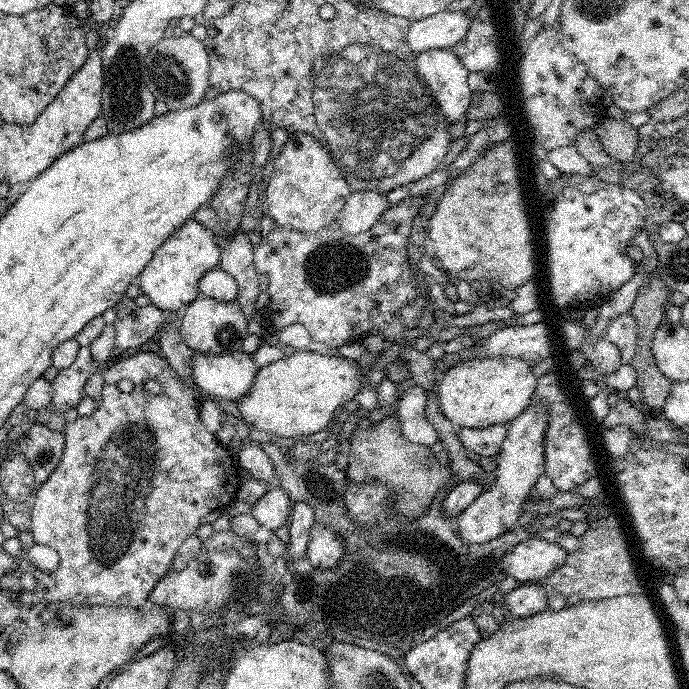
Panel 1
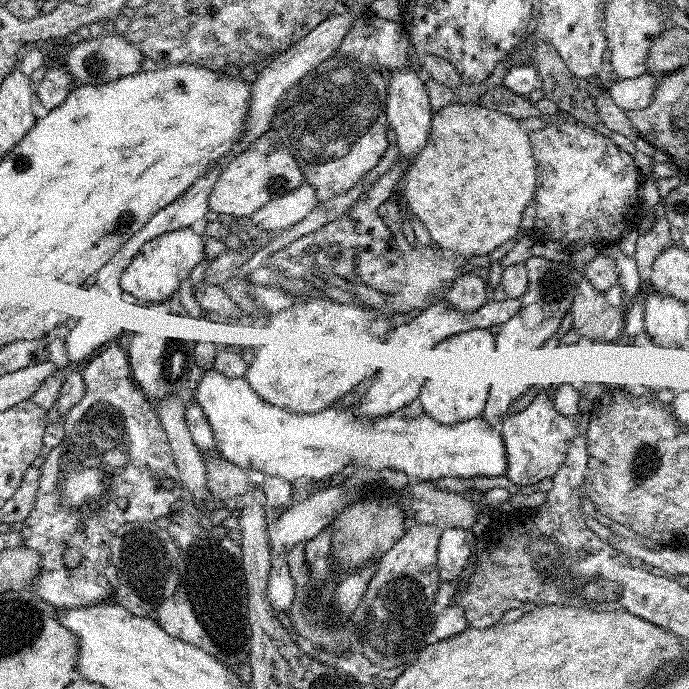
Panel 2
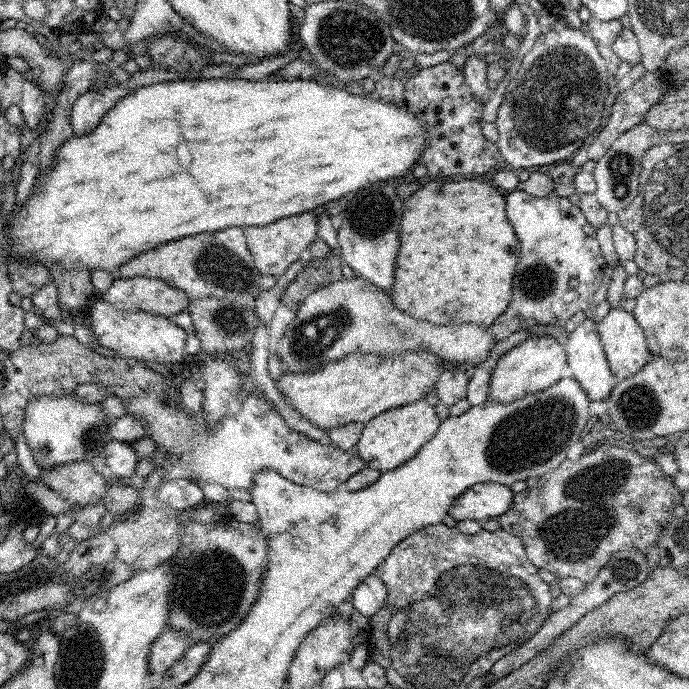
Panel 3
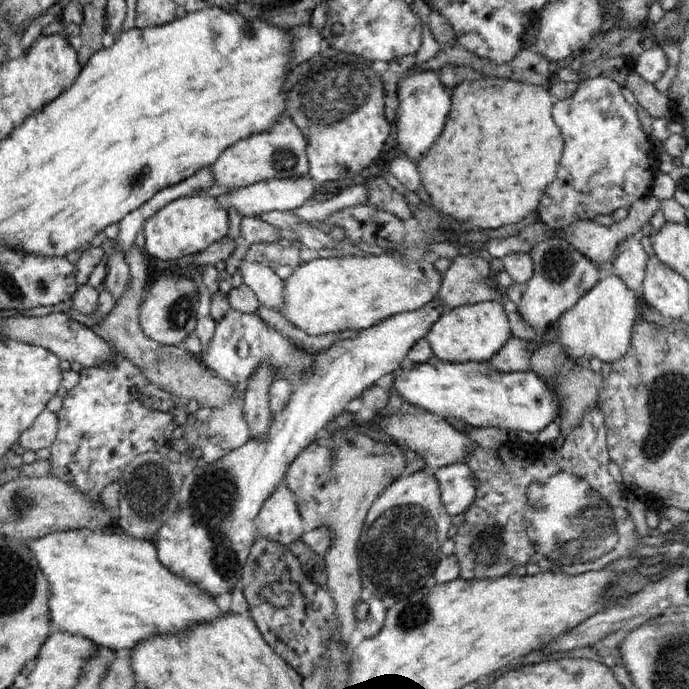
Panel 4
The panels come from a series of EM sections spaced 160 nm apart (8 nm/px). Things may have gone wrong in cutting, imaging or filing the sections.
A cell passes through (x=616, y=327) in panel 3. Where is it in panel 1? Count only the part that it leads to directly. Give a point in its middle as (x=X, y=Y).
(x=681, y=358)

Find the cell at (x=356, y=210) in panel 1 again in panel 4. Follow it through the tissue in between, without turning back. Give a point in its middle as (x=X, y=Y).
(x=274, y=195)

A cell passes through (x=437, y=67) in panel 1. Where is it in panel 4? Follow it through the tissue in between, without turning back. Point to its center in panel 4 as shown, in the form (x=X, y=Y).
(x=425, y=103)

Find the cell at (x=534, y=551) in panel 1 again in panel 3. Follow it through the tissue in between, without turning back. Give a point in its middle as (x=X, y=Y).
(x=371, y=597)

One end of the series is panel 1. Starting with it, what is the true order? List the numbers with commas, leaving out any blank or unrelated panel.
1, 2, 4, 3

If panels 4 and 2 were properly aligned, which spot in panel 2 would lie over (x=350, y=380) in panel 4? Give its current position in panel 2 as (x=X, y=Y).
(x=337, y=455)

